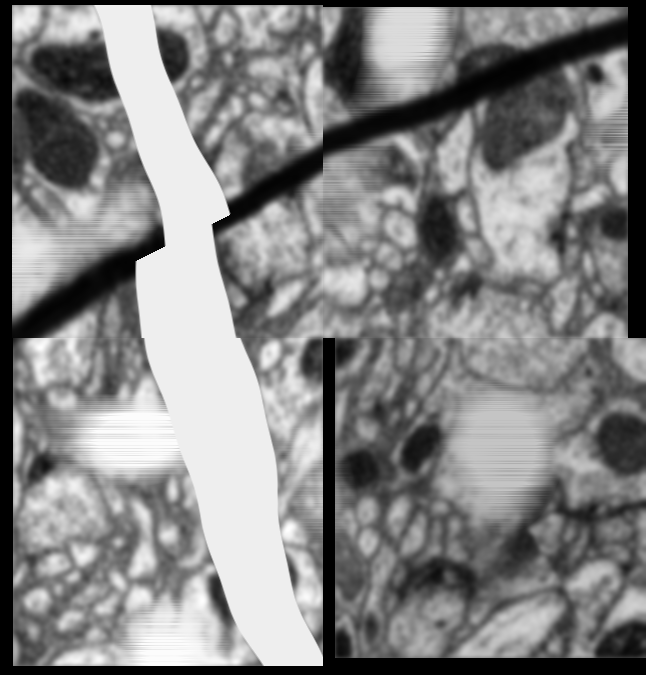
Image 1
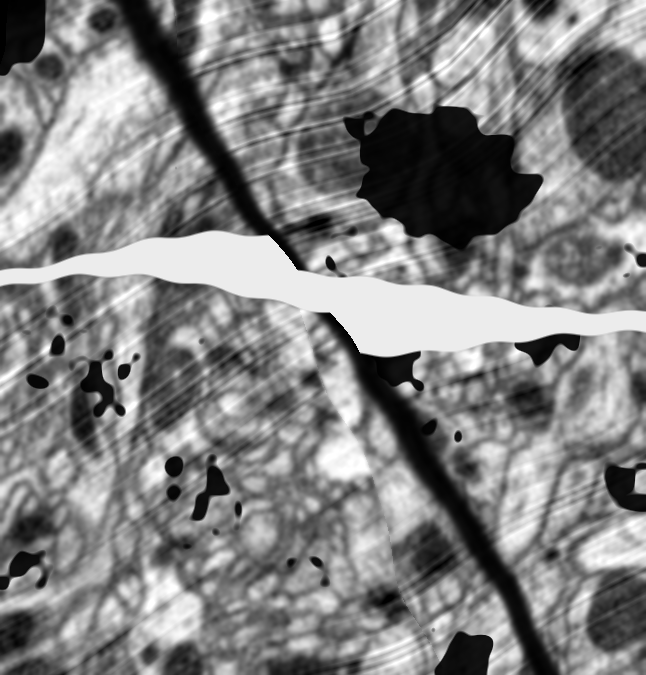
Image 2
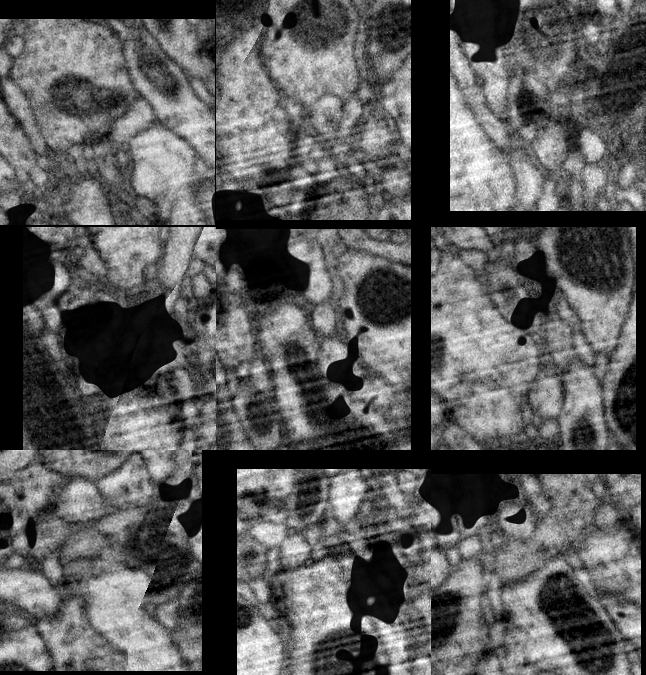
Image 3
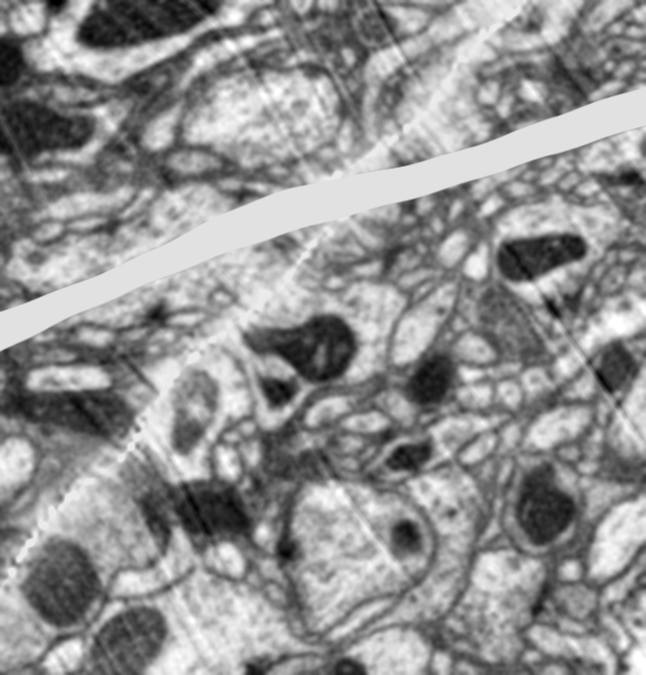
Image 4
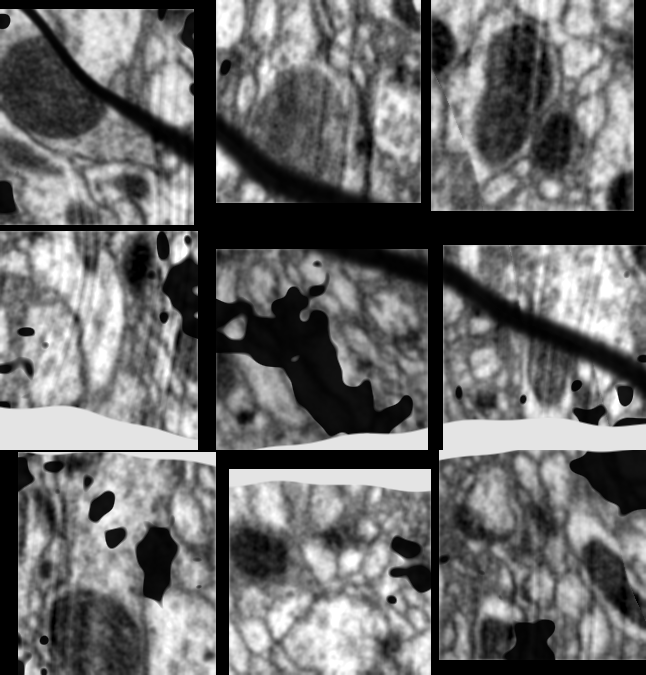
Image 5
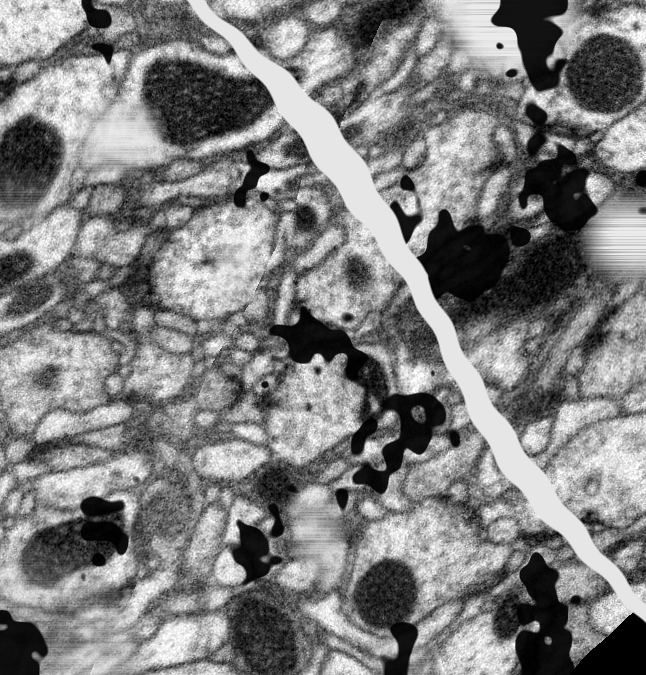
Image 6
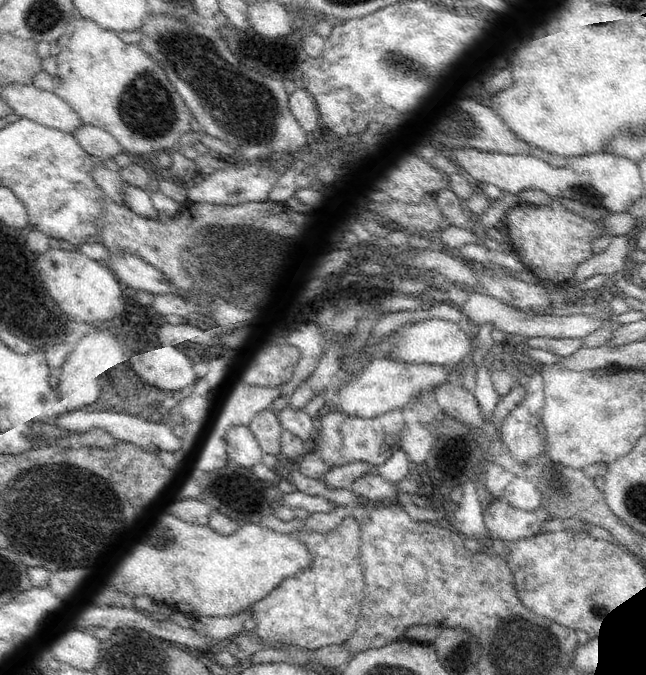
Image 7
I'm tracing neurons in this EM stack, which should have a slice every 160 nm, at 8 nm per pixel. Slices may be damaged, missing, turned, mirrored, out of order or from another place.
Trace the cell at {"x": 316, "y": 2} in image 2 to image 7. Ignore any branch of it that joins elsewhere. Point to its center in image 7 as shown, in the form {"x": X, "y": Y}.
{"x": 98, "y": 144}

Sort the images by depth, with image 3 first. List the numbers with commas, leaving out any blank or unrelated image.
3, 6, 4, 1, 7, 5, 2

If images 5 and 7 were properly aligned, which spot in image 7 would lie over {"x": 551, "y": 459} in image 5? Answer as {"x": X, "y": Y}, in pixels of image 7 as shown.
{"x": 500, "y": 133}

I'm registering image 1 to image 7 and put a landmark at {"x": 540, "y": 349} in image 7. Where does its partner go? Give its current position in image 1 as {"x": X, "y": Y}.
{"x": 177, "y": 539}

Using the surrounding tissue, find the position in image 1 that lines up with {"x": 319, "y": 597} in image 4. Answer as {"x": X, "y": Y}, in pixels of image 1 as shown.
{"x": 517, "y": 307}

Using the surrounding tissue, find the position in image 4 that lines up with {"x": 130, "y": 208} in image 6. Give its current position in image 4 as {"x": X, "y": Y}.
{"x": 304, "y": 20}

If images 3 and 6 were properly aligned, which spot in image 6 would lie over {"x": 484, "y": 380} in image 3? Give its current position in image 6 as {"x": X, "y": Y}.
{"x": 152, "y": 285}

